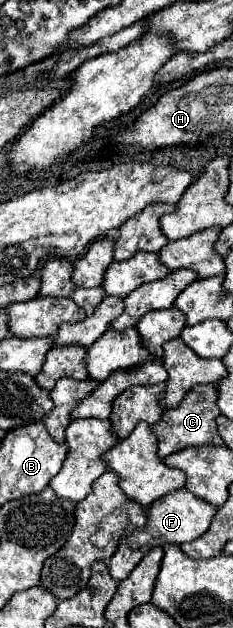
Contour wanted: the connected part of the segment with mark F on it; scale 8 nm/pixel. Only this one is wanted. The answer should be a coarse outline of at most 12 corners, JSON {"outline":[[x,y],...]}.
{"outline":[[187,490],[149,506],[149,524],[121,538],[109,560],[119,582],[165,544],[209,530],[217,508]]}

